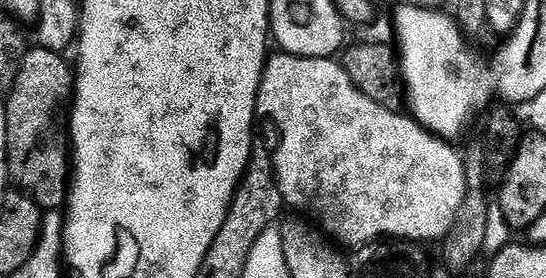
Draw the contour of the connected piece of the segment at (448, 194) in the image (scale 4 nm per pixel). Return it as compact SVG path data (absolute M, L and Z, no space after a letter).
M281 51L275 52L275 54L275 57L273 54L266 58L266 70L262 72L262 82L258 88L257 116L261 120L263 117L264 120L271 121L274 124L275 131L278 132L278 146L273 146L272 156L283 202L289 208L291 205L294 211L299 214L317 222L321 232L333 238L339 246L350 245L349 247L357 247L359 245L368 245L371 241L379 239L405 239L419 243L427 243L426 241L441 242L452 227L452 223L464 203L466 163L463 154L461 152L457 153L450 146L453 144L449 140L435 137L434 134L429 133L414 120L413 116L402 111L385 109L380 107L380 103L372 103L372 99L368 99L368 95L364 95L354 86L352 79L346 74L346 70L342 68L337 60L328 57L297 57L291 53Z

